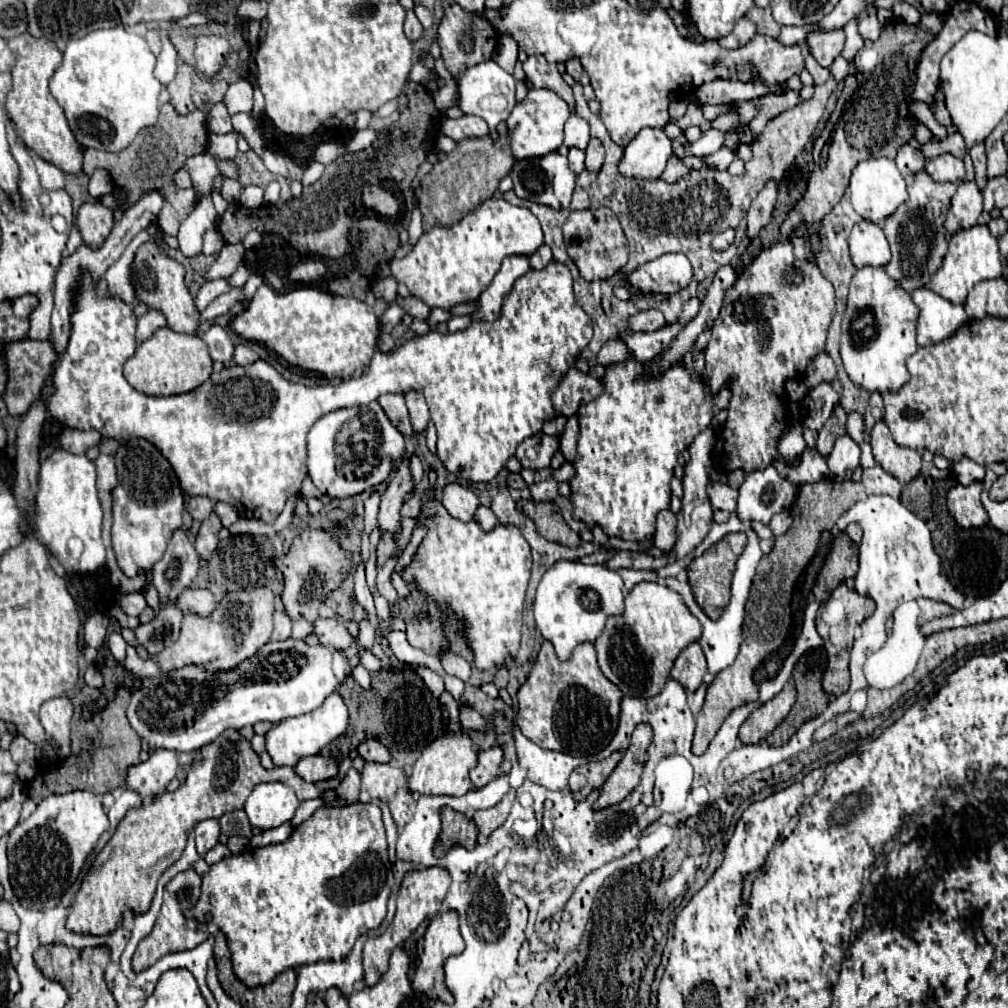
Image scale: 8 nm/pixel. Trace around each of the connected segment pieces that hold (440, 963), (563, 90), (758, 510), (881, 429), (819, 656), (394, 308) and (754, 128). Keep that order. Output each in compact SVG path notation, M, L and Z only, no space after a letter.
M438 912L422 942L418 944L418 956L420 956L420 964L416 968L416 976L414 976L414 982L412 982L412 988L418 990L418 992L424 992L428 998L434 998L434 1000L442 1000L444 1004L452 1004L454 998L452 998L452 992L444 986L444 962L446 958L450 958L452 954L460 954L464 950L464 938L458 930L458 922L456 922L456 916L452 916L450 912Z
M528 56L528 60L524 62L524 72L526 72L526 78L534 84L534 88L548 88L560 94L560 98L564 98L564 102L568 102L568 106L572 106L572 112L574 112L572 88L564 84L556 64L546 62L542 56Z
M774 466L754 470L740 486L736 508L738 518L744 522L758 520L762 524L768 524L774 514L792 506L796 494L798 486L782 478Z
M876 422L870 432L870 446L876 462L894 478L910 482L920 474L922 458L916 450L904 448L892 440L892 434L884 422Z
M816 648L808 650L800 656L794 668L794 684L796 684L796 704L784 722L774 728L774 732L766 738L770 746L782 746L790 740L790 736L802 726L808 718L818 716L828 706L828 694L822 690L822 670L826 670L826 650Z
M397 304L389 305L380 319L381 333L391 333L393 328L401 322L405 314L407 313L401 306Z
M789 90L781 96L768 95L760 97L756 109L757 115L750 122L750 129L754 136L760 134L765 124L778 114L793 108L800 102L799 92Z

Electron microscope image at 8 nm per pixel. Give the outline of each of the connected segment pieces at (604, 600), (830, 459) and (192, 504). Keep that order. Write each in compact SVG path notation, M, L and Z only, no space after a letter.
M560 560L542 576L536 598L534 618L542 636L556 648L560 660L568 660L580 642L594 642L604 630L610 614L624 610L624 582L616 570L604 564L582 564L578 560Z
M844 434L834 442L832 454L826 456L826 462L830 468L832 480L836 482L850 480L854 468L860 466L860 448L848 434Z
M204 496L190 498L190 502L188 502L186 510L190 512L190 516L192 516L194 520L202 522L202 520L204 520L204 518L208 518L208 516L210 516L210 512L214 510L214 502L212 502L212 500L208 500L208 498L204 498Z

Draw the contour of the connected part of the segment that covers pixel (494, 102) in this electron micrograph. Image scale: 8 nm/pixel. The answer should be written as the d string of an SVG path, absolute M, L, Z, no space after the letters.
M488 60L488 62L482 62L482 64L476 64L476 66L468 68L456 80L456 84L458 84L458 108L464 114L474 114L474 116L484 118L488 122L492 140L496 141L498 139L496 131L498 122L506 120L508 114L512 112L514 104L516 104L516 96L514 96L516 78L510 76L506 70L502 70L494 60Z

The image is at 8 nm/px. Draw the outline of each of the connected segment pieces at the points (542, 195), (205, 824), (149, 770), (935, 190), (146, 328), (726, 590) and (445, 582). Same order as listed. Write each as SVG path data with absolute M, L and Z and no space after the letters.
M552 152L540 158L528 158L528 160L518 160L510 172L514 180L514 192L518 198L532 200L536 204L544 204L556 210L564 210L570 206L572 192L574 192L574 178L576 174L568 168L568 158Z
M208 818L208 820L198 822L198 824L194 826L194 834L196 834L198 854L204 856L204 854L218 842L218 836L220 836L218 820L216 820L216 818Z
M154 750L146 762L128 766L124 786L138 792L142 798L158 796L176 776L178 758L172 750Z
M920 170L920 174L914 174L912 182L908 184L908 202L900 204L896 214L890 214L882 224L884 234L888 232L888 244L892 250L886 272L908 292L926 286L942 266L942 260L948 252L948 230L944 226L944 218L954 192L954 182L936 182L926 170Z
M148 310L140 320L138 320L138 332L136 332L136 342L142 344L148 340L158 328L166 326L166 318L158 310Z
M744 532L726 534L716 546L710 546L702 556L694 558L688 566L688 580L694 588L696 600L712 620L716 620L730 602L730 582L732 582L736 560L742 554L744 546L746 546L746 534Z
M424 500L420 514L416 518L418 526L426 528L426 536L422 538L412 562L402 570L402 580L422 592L426 602L436 602L440 606L448 606L456 620L464 624L464 638L468 648L474 654L474 666L478 670L500 668L506 658L514 658L520 648L520 630L522 630L522 612L524 598L530 580L530 569L533 559L530 546L516 526L498 524L494 530L484 532L480 524L472 518L470 522L460 522L452 518L440 500Z

